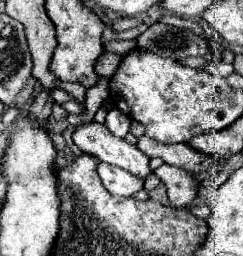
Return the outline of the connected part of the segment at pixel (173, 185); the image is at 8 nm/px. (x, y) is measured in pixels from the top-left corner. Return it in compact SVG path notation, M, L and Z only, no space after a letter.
M162 164L160 168L154 170L154 174L168 188L170 206L176 206L176 208L188 206L196 198L200 184L194 180L190 172L184 172L182 168L176 168L170 164Z

